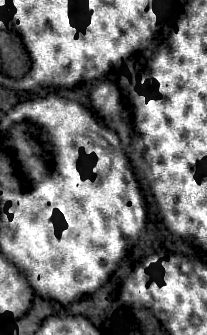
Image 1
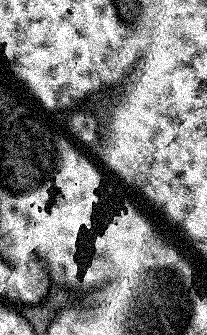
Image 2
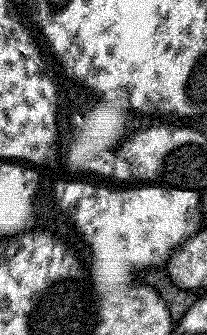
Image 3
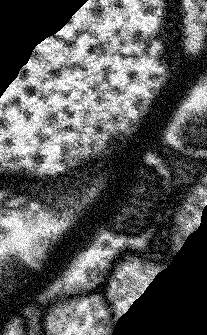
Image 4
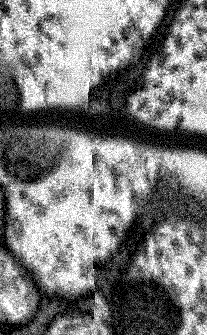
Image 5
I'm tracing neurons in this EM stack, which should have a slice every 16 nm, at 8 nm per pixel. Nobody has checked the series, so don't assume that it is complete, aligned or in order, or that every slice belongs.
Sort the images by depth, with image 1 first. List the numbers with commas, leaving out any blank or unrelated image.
1, 5, 3, 2, 4

